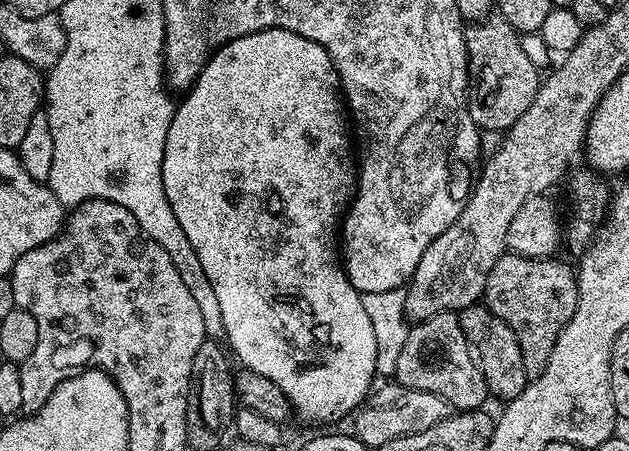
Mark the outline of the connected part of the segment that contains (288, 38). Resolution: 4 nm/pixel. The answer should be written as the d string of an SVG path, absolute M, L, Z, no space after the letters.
M279 28L251 32L218 46L209 55L209 62L195 84L182 98L185 99L178 101L173 111L171 128L167 128L167 144L163 148L163 192L167 192L167 204L171 204L175 220L179 220L179 228L187 232L187 240L191 240L191 248L195 248L195 256L199 256L199 264L203 264L203 272L207 272L207 280L211 280L211 289L219 299L228 349L237 353L244 369L260 372L267 376L267 380L279 384L292 413L297 413L303 421L333 422L344 414L352 415L369 397L373 378L378 377L378 372L371 319L367 316L367 308L363 308L362 294L345 275L339 257L339 219L355 197L359 166L355 161L354 147L353 150L349 147L349 138L344 134L347 106L331 56L327 56L325 49L315 44L315 40L307 40L295 32Z

